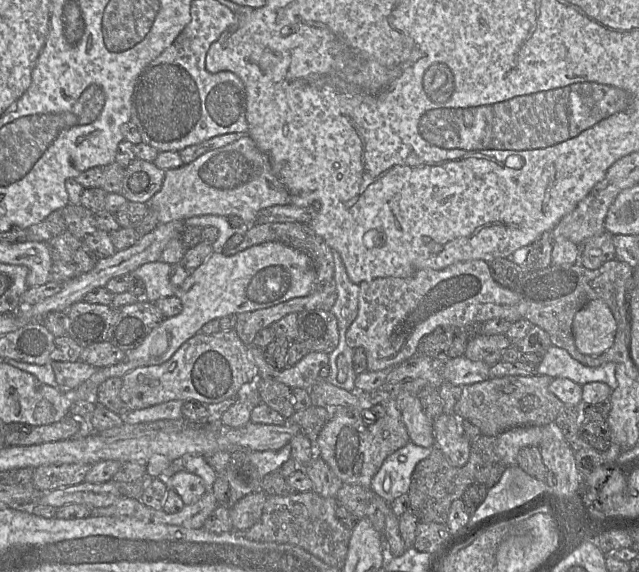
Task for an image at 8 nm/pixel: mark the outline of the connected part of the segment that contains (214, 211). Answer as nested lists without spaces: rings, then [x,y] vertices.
[[[244,134],[221,148],[209,150],[194,161],[165,171],[161,189],[148,201],[161,224],[203,216],[238,216],[246,225],[256,223],[263,209],[288,205],[289,193],[273,173],[268,156]]]

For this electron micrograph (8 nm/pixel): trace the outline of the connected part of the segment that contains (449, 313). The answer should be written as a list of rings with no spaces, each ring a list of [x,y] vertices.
[[[469,260],[452,264],[441,270],[422,269],[408,278],[377,278],[359,285],[358,315],[348,328],[346,343],[349,347],[362,348],[367,359],[368,371],[393,368],[417,353],[423,337],[438,327],[466,327],[485,323],[491,319],[504,319],[513,323],[521,318],[518,311],[520,297],[517,293],[497,283],[484,260]]]

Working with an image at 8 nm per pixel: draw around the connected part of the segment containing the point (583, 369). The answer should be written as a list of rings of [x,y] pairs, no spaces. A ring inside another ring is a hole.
[[[551,345],[537,366],[537,374],[553,379],[567,378],[581,386],[590,382],[603,382],[613,390],[617,386],[615,368],[614,362],[599,367],[585,366],[573,359],[566,350]]]

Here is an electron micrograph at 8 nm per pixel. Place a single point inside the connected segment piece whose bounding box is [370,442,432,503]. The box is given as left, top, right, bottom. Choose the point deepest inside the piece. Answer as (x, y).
(392, 480)

